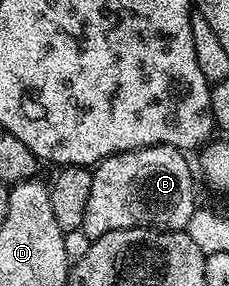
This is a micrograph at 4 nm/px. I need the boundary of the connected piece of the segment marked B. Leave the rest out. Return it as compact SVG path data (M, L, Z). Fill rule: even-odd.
M145 146L113 154L92 170L92 193L81 228L93 240L117 230L185 231L196 209L194 174L185 153L171 146Z

